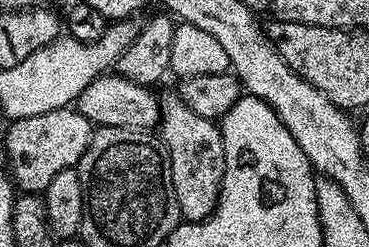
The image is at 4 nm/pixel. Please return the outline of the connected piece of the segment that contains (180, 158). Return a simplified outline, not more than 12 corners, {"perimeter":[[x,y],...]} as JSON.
{"perimeter":[[158,95],[179,216],[201,223],[226,176],[221,126]]}

